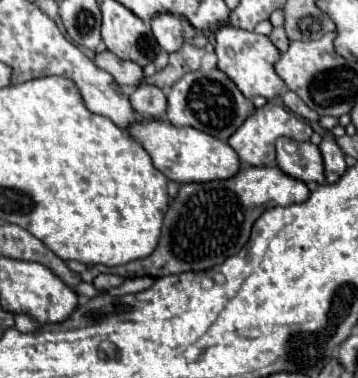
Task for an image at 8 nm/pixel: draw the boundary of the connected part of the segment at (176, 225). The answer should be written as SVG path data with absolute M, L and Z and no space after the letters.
M242 167L238 175L226 181L180 185L178 197L172 199L170 209L164 215L162 237L156 251L146 259L136 259L120 267L96 265L86 271L86 275L90 275L86 281L92 281L100 273L114 273L122 277L164 277L184 271L212 269L246 245L252 225L266 209L302 203L308 195L310 189L304 181L286 175L278 167Z

